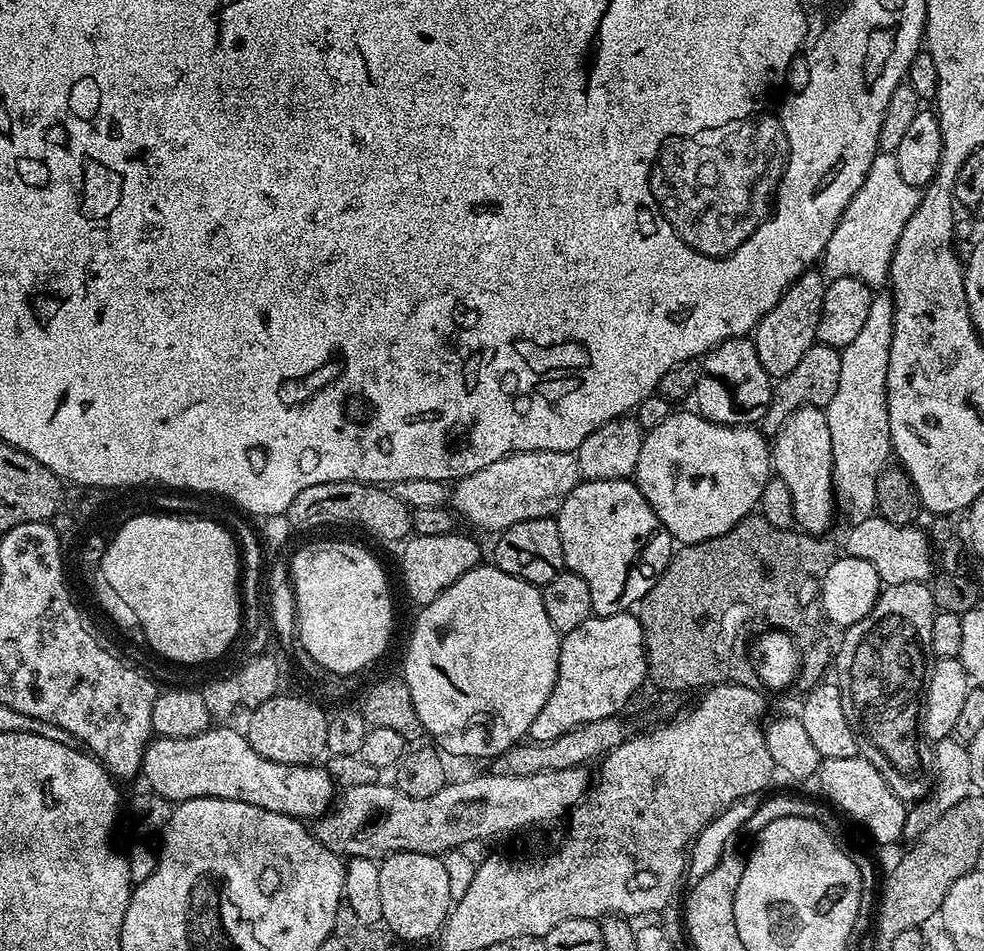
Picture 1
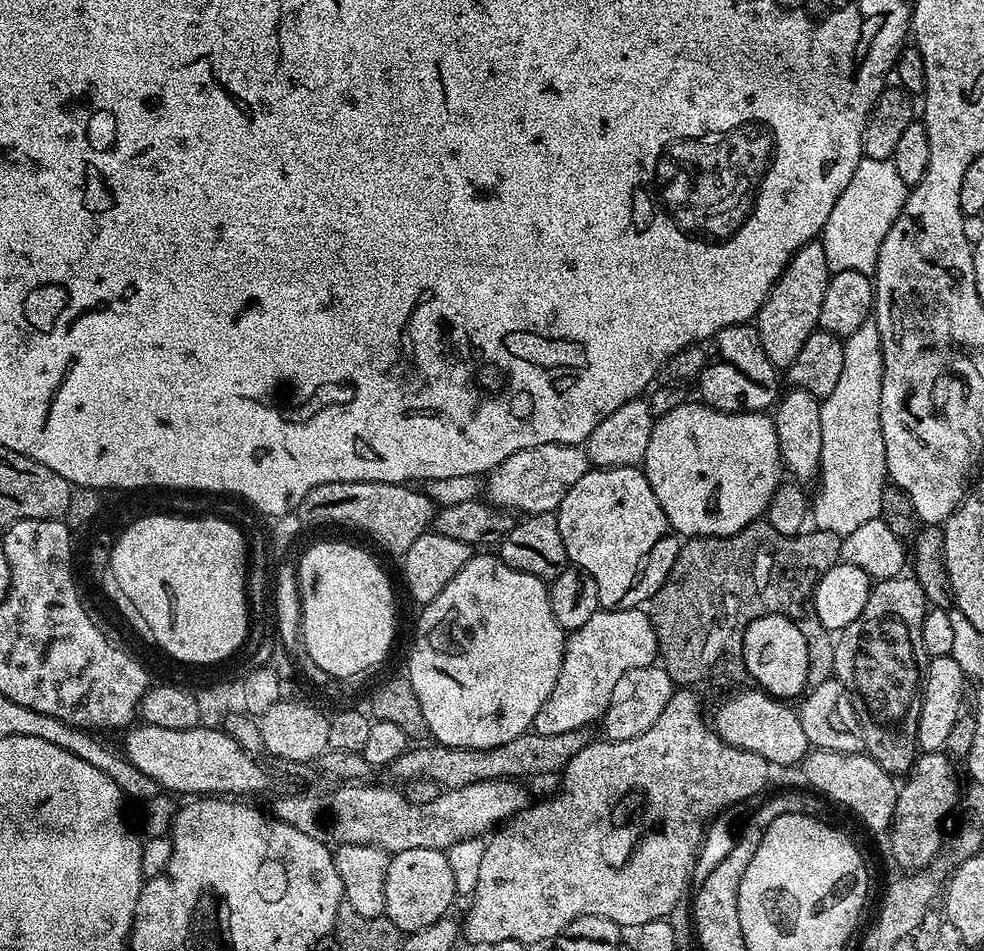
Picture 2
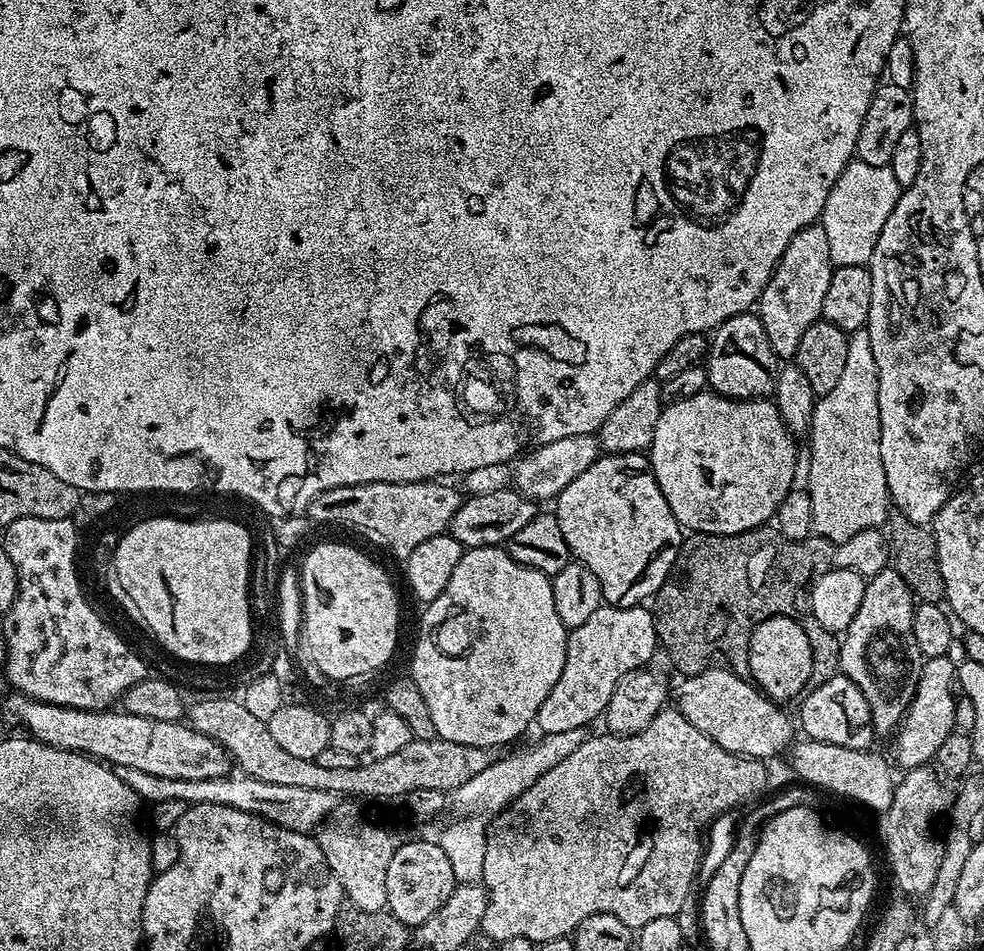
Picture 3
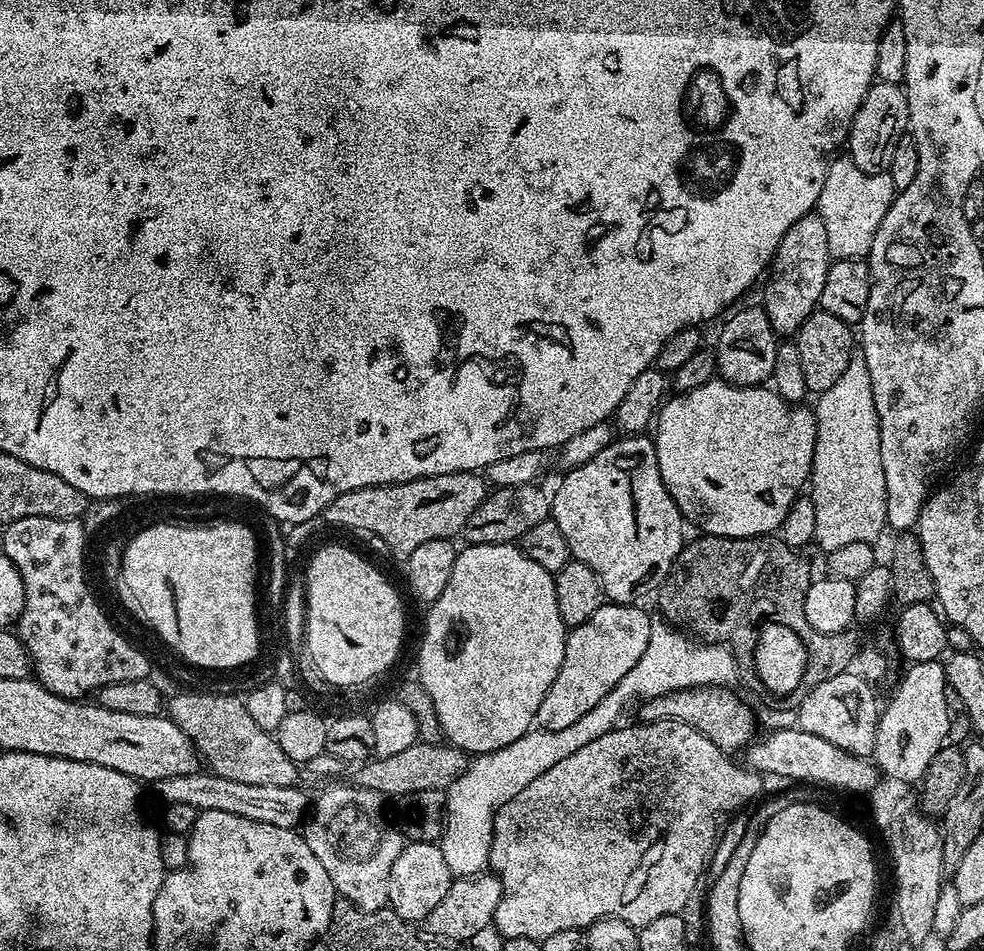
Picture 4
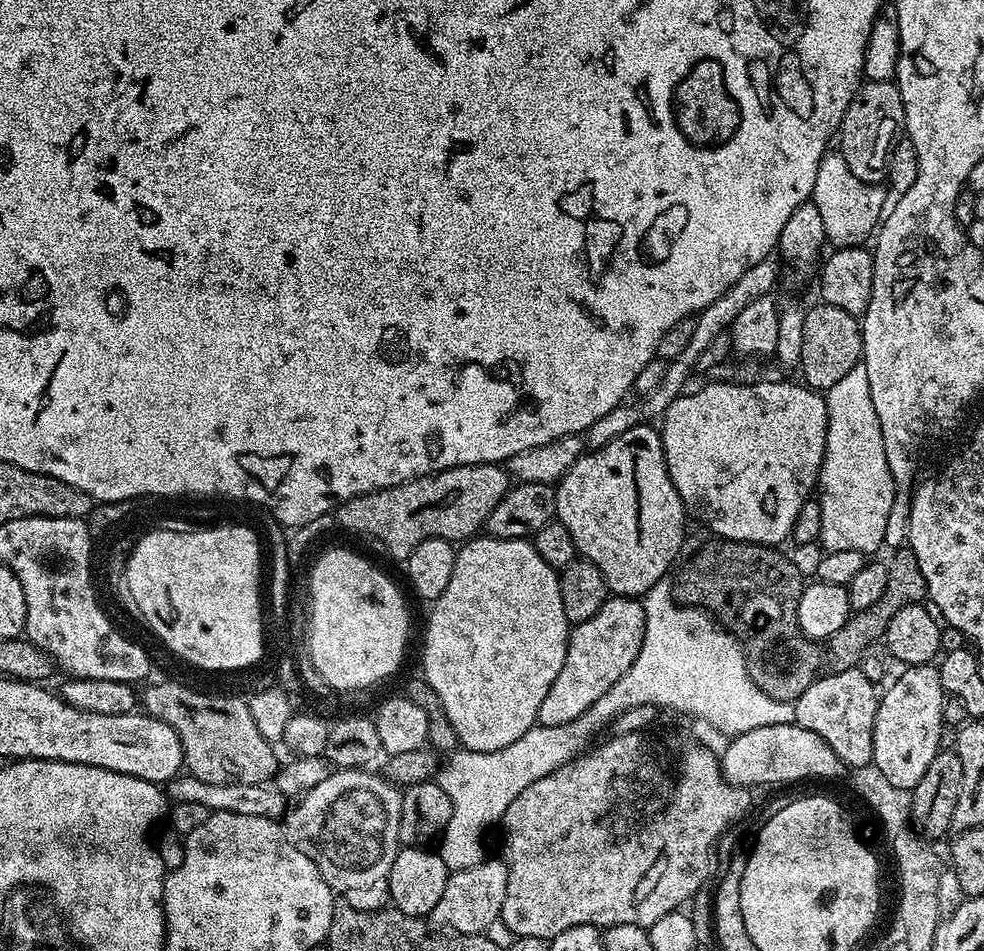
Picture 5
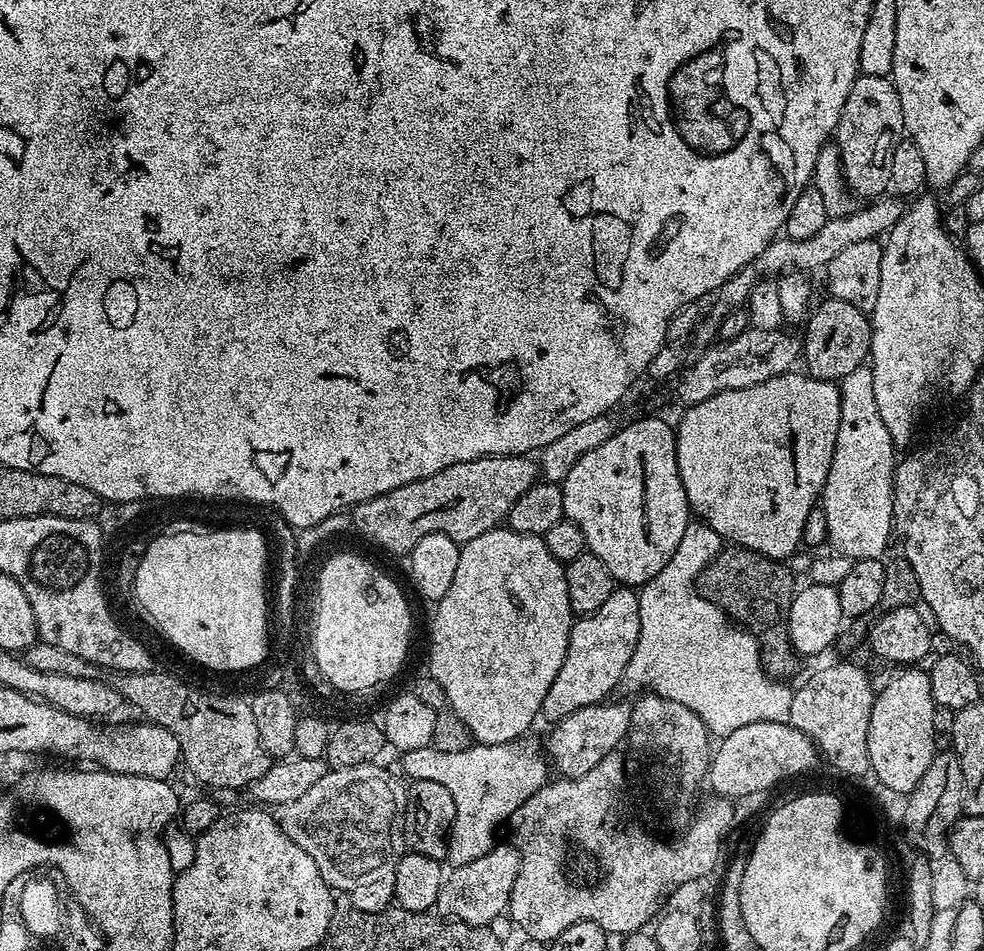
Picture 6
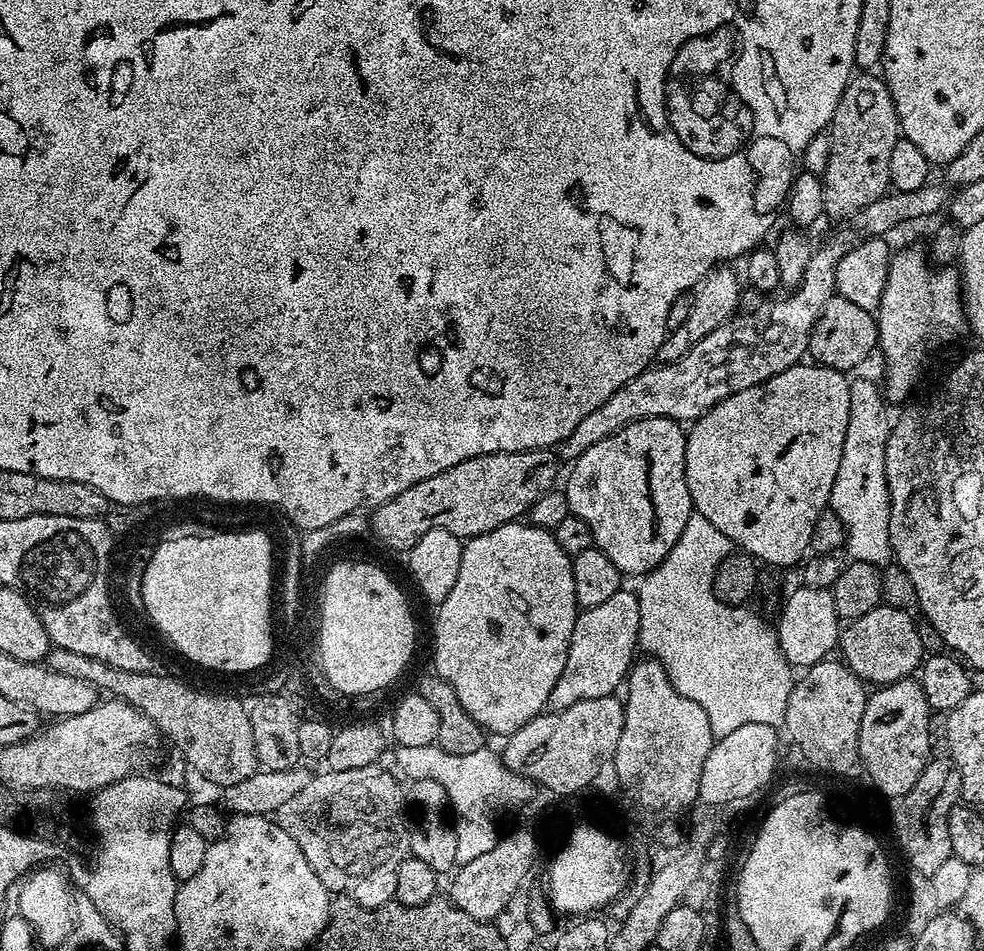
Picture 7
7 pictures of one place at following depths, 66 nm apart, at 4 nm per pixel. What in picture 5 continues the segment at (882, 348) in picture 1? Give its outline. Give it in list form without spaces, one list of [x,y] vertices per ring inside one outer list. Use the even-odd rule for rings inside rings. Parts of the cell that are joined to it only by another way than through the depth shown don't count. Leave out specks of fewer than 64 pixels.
[[[862,362],[856,364],[854,370],[849,370],[840,381],[834,382],[834,386],[826,390],[824,401],[828,425],[818,481],[818,499],[822,510],[822,530],[818,544],[824,552],[858,550],[871,554],[885,547],[886,522],[890,518],[898,489],[896,480],[890,474],[890,465],[886,462],[882,426],[878,422],[878,413],[874,411],[874,401],[870,399],[870,378],[866,378],[866,366]]]

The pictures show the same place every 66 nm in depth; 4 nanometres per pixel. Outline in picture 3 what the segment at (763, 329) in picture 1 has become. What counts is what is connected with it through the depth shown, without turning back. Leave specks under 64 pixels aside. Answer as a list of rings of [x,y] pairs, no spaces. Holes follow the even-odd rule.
[[[820,222],[798,230],[798,234],[790,238],[790,246],[786,246],[778,266],[772,271],[770,282],[766,282],[758,301],[758,315],[766,330],[766,338],[770,338],[770,350],[774,350],[776,357],[795,357],[798,346],[802,342],[802,334],[806,334],[806,330],[810,330],[810,326],[814,326],[814,322],[821,319],[822,302],[826,302],[826,289],[830,286],[833,271],[829,239],[826,238],[826,230]]]

